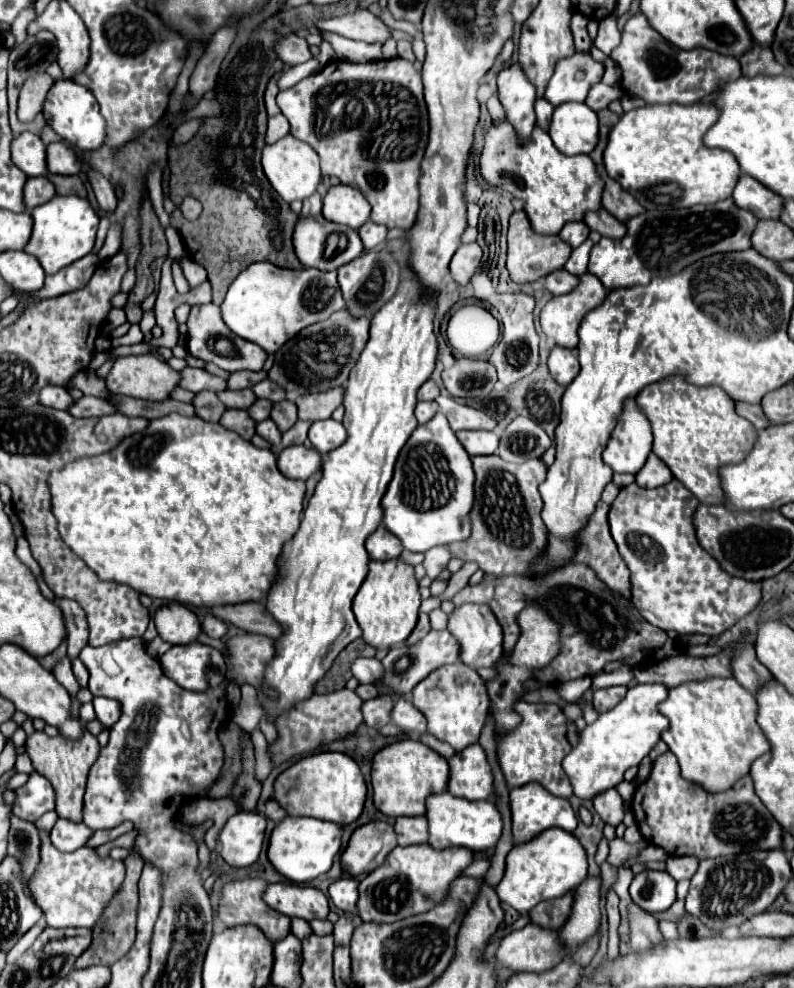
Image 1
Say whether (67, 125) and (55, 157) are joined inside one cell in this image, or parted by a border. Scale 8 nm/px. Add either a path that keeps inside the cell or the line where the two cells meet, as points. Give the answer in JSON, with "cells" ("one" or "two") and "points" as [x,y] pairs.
{"cells":"two","points":[[63,142],[73,146],[73,148],[75,148],[75,150],[78,150],[81,154]]}

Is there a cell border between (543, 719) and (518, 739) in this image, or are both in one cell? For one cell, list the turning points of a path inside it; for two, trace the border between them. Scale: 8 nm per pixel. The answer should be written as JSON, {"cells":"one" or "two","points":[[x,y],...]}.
{"cells":"one","points":[[529,728]]}

